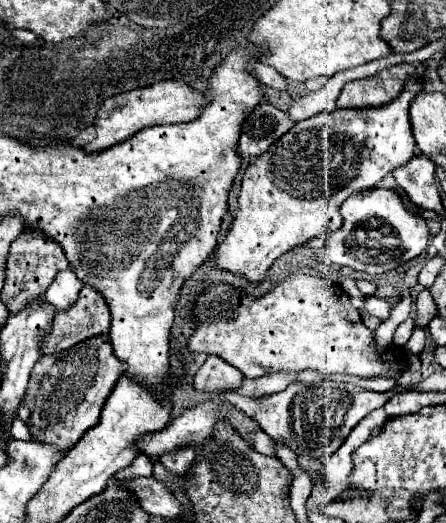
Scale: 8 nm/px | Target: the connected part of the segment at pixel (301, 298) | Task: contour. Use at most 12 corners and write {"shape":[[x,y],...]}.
{"shape":[[292,274],[262,298],[212,286],[188,350],[246,378],[400,378],[348,294]]}

